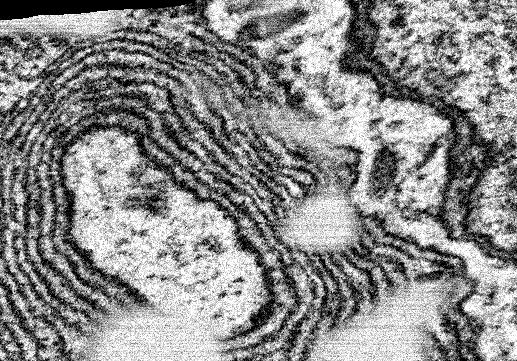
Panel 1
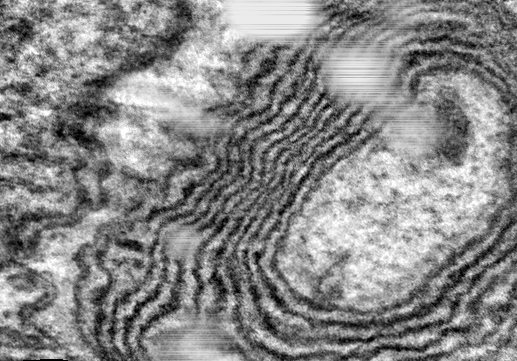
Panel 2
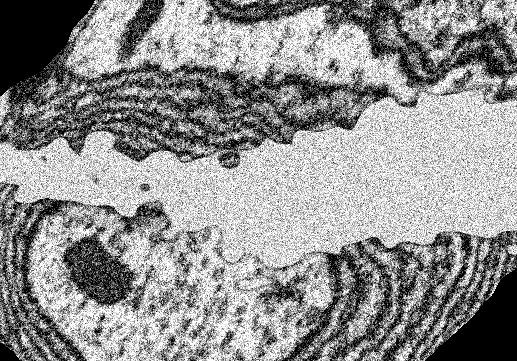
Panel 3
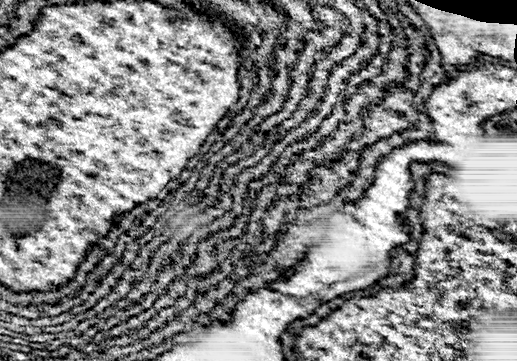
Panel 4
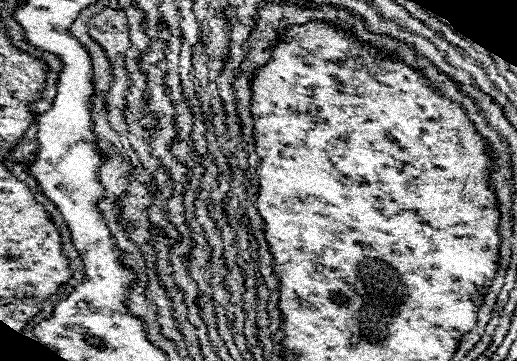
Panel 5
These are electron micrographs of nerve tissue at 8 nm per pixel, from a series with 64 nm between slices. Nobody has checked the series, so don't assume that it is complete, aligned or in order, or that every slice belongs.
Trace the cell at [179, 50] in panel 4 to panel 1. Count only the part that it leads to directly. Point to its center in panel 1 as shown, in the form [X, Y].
[183, 256]

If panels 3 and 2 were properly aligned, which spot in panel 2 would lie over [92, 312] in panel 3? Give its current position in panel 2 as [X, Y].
[478, 157]

